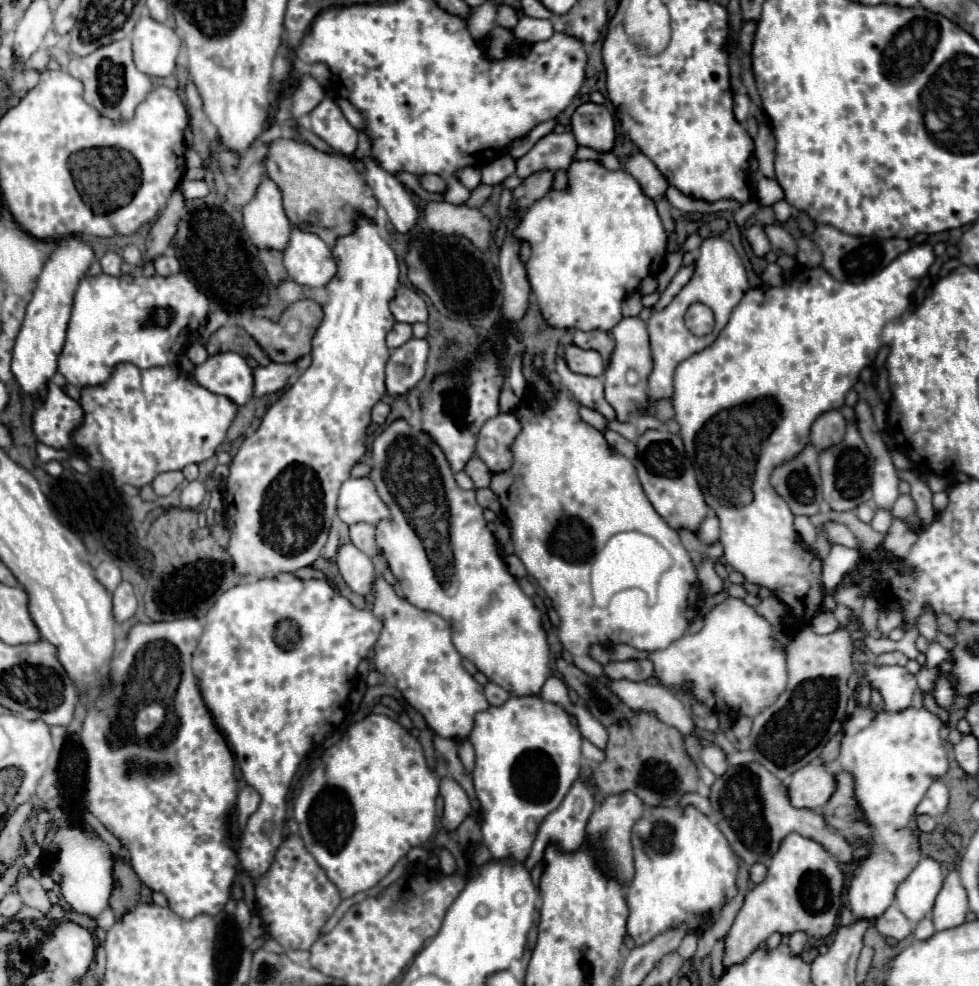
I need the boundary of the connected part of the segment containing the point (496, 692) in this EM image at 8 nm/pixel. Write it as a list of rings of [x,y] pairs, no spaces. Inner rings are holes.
[[[488,683],[488,685],[484,687],[484,695],[486,695],[486,699],[488,699],[488,703],[490,703],[490,705],[506,703],[506,701],[508,701],[508,697],[510,697],[510,693],[508,693],[506,689],[502,689],[502,687],[494,685],[494,683]]]

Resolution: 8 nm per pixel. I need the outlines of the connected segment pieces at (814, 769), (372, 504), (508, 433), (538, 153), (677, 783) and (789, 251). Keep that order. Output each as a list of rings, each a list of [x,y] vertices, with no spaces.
[[[814,761],[792,775],[792,781],[788,785],[788,799],[792,807],[818,811],[828,803],[834,787],[836,781],[832,773],[820,761]]]
[[[350,477],[348,481],[342,483],[342,489],[340,489],[338,517],[348,525],[354,525],[360,521],[376,525],[382,519],[388,519],[390,511],[368,477],[362,477],[362,479]]]
[[[502,413],[484,423],[476,443],[476,455],[490,471],[504,471],[512,463],[510,445],[520,433],[520,423],[512,413]]]
[[[570,131],[550,133],[542,137],[524,157],[516,161],[516,175],[520,179],[526,179],[536,171],[568,169],[576,149],[578,143]]]
[[[636,711],[636,723],[632,727],[608,727],[608,745],[604,749],[606,759],[594,767],[594,779],[604,795],[616,795],[632,791],[642,799],[642,803],[652,809],[662,803],[676,807],[680,797],[698,791],[698,767],[684,755],[684,735],[676,727],[668,727],[648,715],[646,711]]]
[[[764,225],[762,229],[774,249],[780,249],[786,255],[796,255],[796,243],[788,231],[784,231],[780,225]]]

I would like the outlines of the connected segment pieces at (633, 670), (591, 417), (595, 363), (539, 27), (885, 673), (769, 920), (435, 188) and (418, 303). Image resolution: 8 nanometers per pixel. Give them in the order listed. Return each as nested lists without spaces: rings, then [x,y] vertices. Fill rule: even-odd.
[[[632,659],[632,661],[610,661],[604,665],[604,675],[608,679],[630,679],[630,681],[648,681],[652,677],[650,659]]]
[[[580,407],[580,415],[586,423],[590,423],[592,427],[600,429],[600,431],[606,431],[608,429],[608,421],[598,413],[598,411],[592,411],[592,409],[586,409],[586,407]]]
[[[574,343],[564,345],[564,359],[566,363],[570,361],[570,371],[580,373],[580,375],[594,375],[600,377],[604,373],[604,359],[600,357],[598,351],[586,351],[576,347]]]
[[[522,17],[518,21],[518,25],[512,29],[514,37],[522,43],[538,43],[538,41],[546,41],[552,37],[554,27],[550,21],[546,19],[532,19],[532,17]]]
[[[866,663],[858,669],[860,683],[868,683],[872,689],[878,689],[886,701],[888,711],[902,711],[912,705],[912,695],[918,689],[916,677],[908,673],[906,667],[876,667]]]
[[[796,833],[784,837],[780,851],[770,861],[764,881],[746,893],[744,905],[726,935],[724,963],[734,965],[744,961],[774,931],[782,935],[792,935],[794,931],[806,931],[812,937],[830,935],[842,907],[842,887],[842,867],[820,843]]]
[[[422,175],[420,185],[430,193],[444,193],[446,191],[446,183],[438,175]]]
[[[400,287],[396,291],[396,297],[390,301],[390,311],[396,321],[402,323],[416,323],[428,321],[428,309],[426,303],[420,299],[420,295],[414,289]]]

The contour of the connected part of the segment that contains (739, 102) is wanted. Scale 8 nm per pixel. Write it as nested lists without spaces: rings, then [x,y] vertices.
[[[734,95],[734,115],[740,123],[744,123],[748,119],[750,111],[752,111],[750,97],[748,95]]]

